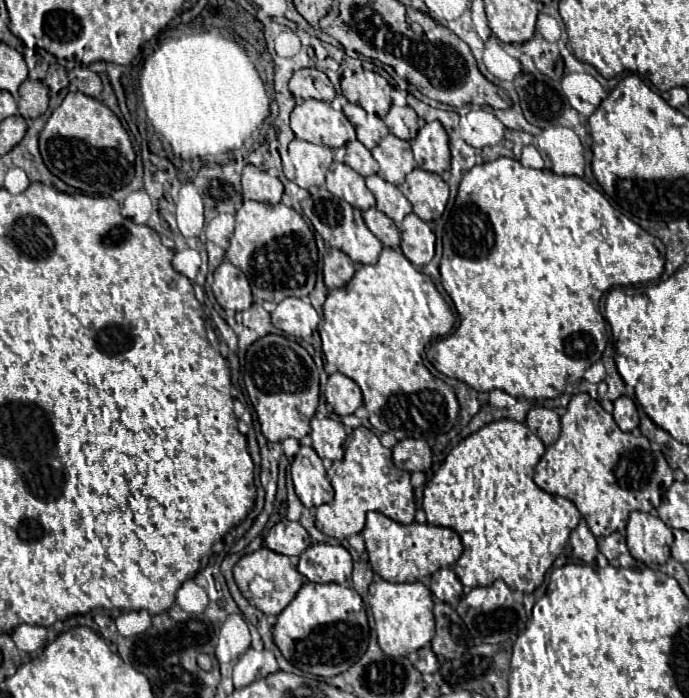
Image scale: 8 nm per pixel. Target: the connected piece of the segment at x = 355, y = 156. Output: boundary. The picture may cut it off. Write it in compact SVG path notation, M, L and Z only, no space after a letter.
M349 141L347 145L335 149L335 159L349 165L351 169L355 169L359 175L369 177L373 173L377 173L377 161L373 159L371 151L361 143L361 141Z

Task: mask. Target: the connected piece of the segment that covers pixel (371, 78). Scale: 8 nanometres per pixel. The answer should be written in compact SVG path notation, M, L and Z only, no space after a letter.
M375 71L345 73L341 79L343 95L349 103L361 105L367 113L385 117L391 107L391 85Z

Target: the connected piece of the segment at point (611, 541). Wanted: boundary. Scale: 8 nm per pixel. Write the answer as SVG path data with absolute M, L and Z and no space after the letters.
M619 533L601 537L599 538L599 549L601 549L601 553L603 553L609 561L613 561L613 559L617 559L621 553L627 551L627 547L625 547L625 537L619 535Z

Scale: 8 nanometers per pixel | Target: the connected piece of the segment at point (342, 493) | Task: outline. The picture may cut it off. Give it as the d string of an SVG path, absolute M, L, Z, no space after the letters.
M367 427L353 429L345 439L345 457L333 463L329 469L329 481L335 491L335 499L317 507L317 529L335 539L347 539L361 533L365 527L367 511L379 511L397 523L413 523L415 519L415 497L409 483L409 473L395 467L391 449L383 447L379 437Z

